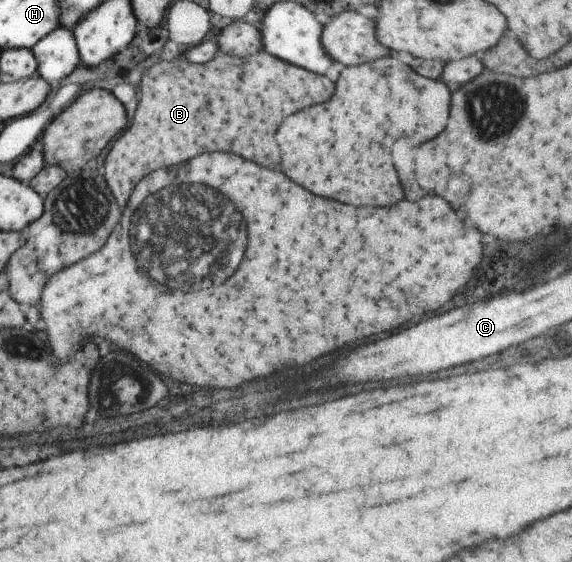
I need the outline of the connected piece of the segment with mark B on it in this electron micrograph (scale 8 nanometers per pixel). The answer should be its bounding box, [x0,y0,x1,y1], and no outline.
[104,51,334,209]

